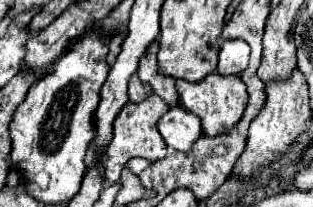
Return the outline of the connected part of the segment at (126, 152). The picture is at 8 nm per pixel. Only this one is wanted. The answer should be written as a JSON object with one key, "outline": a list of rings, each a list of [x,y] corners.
{"outline":[[[151,93],[145,101],[141,103],[127,103],[115,123],[113,123],[113,139],[111,143],[107,145],[107,161],[105,161],[105,179],[109,183],[117,183],[121,179],[121,171],[125,167],[125,163],[131,159],[131,157],[145,157],[145,159],[151,159],[151,161],[157,161],[157,159],[163,159],[165,153],[167,153],[167,145],[165,141],[161,139],[159,131],[157,131],[157,121],[169,111],[169,107],[165,105],[165,101],[161,101],[161,97],[157,97],[155,93]]]}

